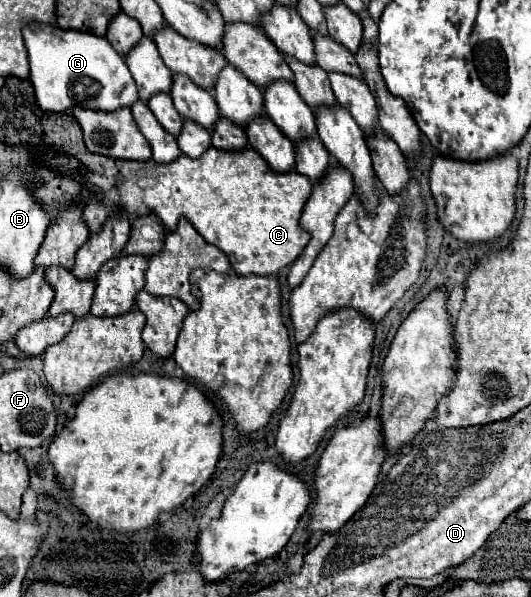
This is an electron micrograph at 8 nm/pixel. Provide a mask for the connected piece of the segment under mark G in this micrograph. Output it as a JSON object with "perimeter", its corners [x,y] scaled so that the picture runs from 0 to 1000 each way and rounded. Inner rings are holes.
{"perimeter":[[[53,37],[41,47],[41,57],[56,101],[56,134],[79,184],[124,188],[136,178],[151,178],[211,188],[230,178],[249,178],[260,168],[260,151],[234,97],[200,64],[109,50],[109,44],[79,37]]]}

